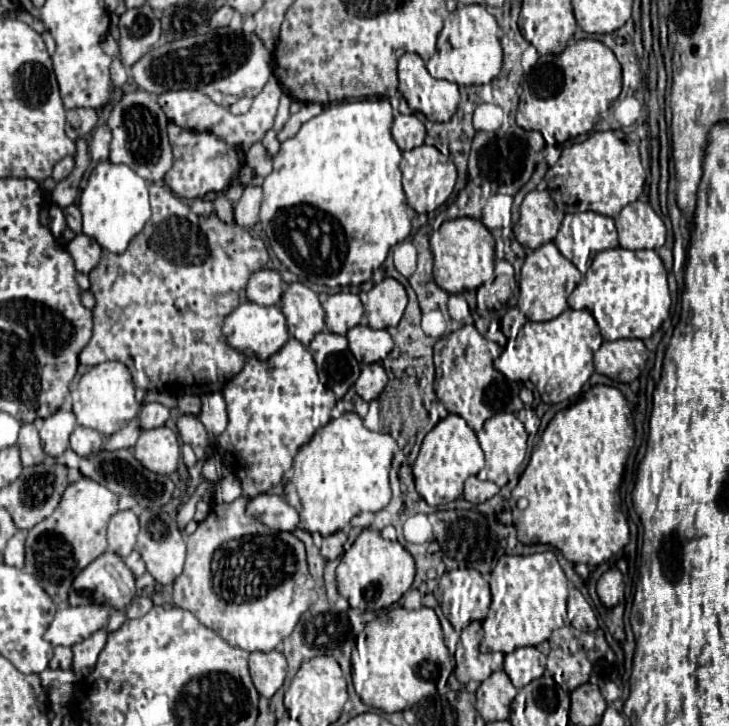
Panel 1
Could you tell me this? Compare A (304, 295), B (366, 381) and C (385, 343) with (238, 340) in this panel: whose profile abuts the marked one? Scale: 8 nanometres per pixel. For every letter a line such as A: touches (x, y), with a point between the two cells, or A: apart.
A: touches (285, 319)
B: apart
C: apart

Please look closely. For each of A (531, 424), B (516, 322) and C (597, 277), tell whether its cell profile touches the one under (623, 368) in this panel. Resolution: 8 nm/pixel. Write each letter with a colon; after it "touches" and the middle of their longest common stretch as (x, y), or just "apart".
A: apart
B: touches (593, 355)
C: touches (624, 338)

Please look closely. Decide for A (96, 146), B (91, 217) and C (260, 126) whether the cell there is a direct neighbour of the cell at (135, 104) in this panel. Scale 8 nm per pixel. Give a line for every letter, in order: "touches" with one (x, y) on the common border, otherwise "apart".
A: touches (111, 138)
B: touches (129, 168)
C: touches (161, 109)

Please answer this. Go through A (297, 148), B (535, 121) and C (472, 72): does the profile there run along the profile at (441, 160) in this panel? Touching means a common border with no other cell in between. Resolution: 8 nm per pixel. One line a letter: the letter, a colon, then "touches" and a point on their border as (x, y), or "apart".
A: touches (403, 186)
B: apart
C: apart

